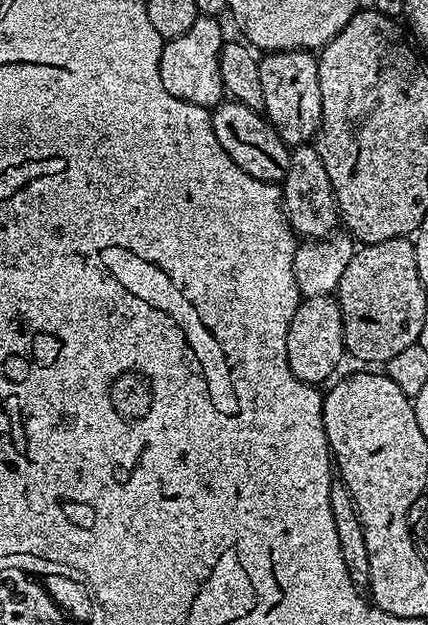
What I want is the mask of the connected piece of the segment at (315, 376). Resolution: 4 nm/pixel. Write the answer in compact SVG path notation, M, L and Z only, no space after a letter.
M335 295L301 299L298 310L294 310L294 318L290 318L290 330L286 334L286 358L294 378L313 386L323 385L323 380L333 379L332 371L345 356L342 314Z

